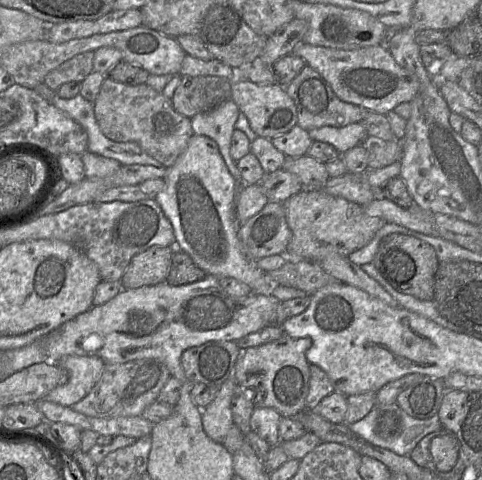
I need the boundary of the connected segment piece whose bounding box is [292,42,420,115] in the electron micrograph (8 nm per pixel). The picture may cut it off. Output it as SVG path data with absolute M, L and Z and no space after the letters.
M301 42L294 47L292 54L301 57L308 66L316 70L340 100L378 114L386 115L400 103L410 102L420 88L418 79L393 59L385 44L338 49Z

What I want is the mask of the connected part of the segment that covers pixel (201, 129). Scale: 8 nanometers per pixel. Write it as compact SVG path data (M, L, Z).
M232 99L219 104L214 109L199 113L191 118L195 135L204 135L213 139L231 175L238 182L238 193L244 185L236 161L230 154L231 139L239 115L239 108Z

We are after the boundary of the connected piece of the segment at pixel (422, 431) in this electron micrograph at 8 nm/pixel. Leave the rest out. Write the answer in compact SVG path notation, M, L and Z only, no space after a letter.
M397 403L376 405L361 420L349 425L351 431L374 446L387 449L399 456L409 456L426 435L442 429L437 415L429 419L416 419L403 411Z

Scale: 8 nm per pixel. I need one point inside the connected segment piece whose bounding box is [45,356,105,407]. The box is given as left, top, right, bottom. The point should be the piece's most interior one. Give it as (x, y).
(83, 372)

